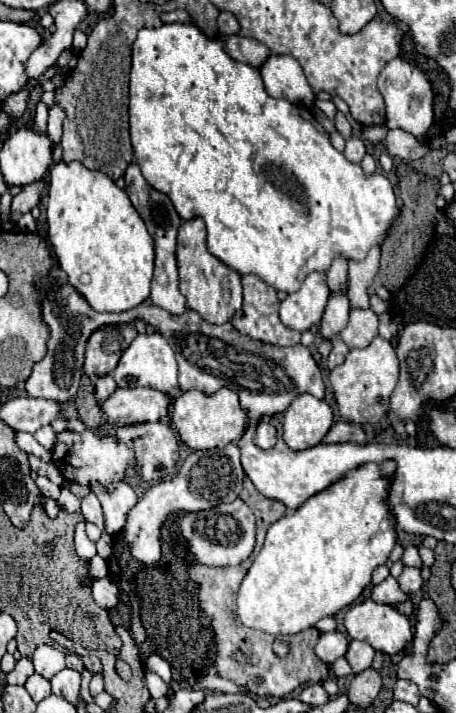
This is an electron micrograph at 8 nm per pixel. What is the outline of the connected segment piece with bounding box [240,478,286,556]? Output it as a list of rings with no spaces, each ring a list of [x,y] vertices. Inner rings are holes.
[[[248,478],[244,480],[244,490],[242,490],[240,498],[250,506],[250,510],[252,510],[254,516],[256,516],[256,548],[254,548],[254,552],[252,552],[252,554],[256,556],[256,554],[260,552],[262,544],[264,544],[264,536],[266,536],[268,526],[286,514],[286,506],[284,506],[282,502],[274,502],[274,500],[264,498],[264,496],[252,486],[252,482],[250,482]]]

